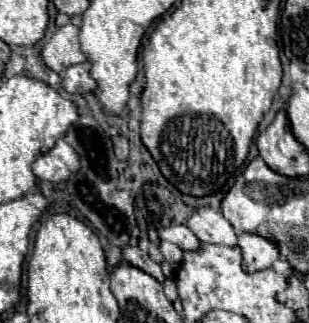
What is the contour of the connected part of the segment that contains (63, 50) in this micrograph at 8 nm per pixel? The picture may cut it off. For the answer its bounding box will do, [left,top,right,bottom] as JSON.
[42,23,86,75]

